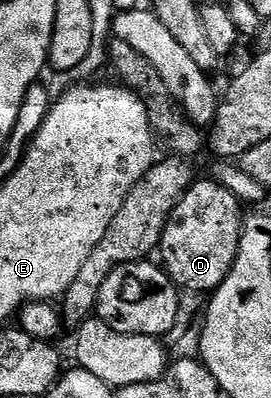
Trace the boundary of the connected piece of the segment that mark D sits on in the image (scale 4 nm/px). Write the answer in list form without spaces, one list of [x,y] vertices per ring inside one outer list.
[[[198,180],[188,188],[186,195],[176,204],[174,213],[168,216],[168,224],[162,233],[160,247],[161,265],[164,267],[166,275],[174,281],[175,286],[183,291],[213,292],[218,289],[218,285],[230,275],[230,270],[234,267],[234,261],[238,255],[244,221],[242,210],[244,210],[243,203],[239,202],[236,196],[232,196],[232,192],[221,186],[219,182]]]

